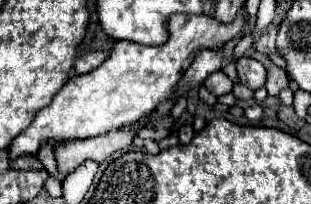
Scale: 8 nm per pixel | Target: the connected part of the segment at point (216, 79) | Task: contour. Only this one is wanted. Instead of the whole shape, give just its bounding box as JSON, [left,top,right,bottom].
[203,71,233,95]

